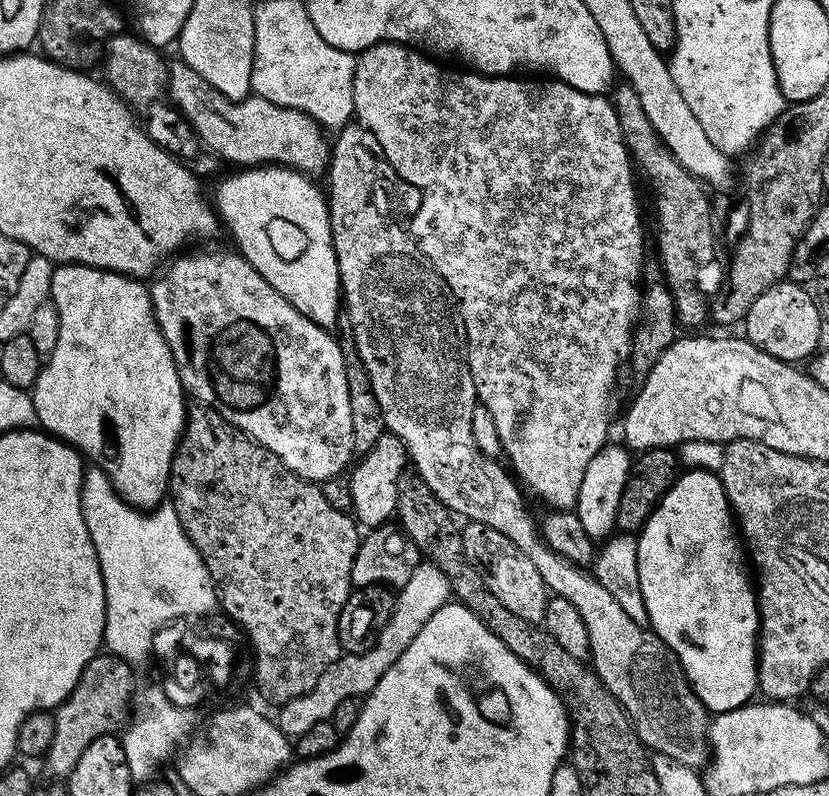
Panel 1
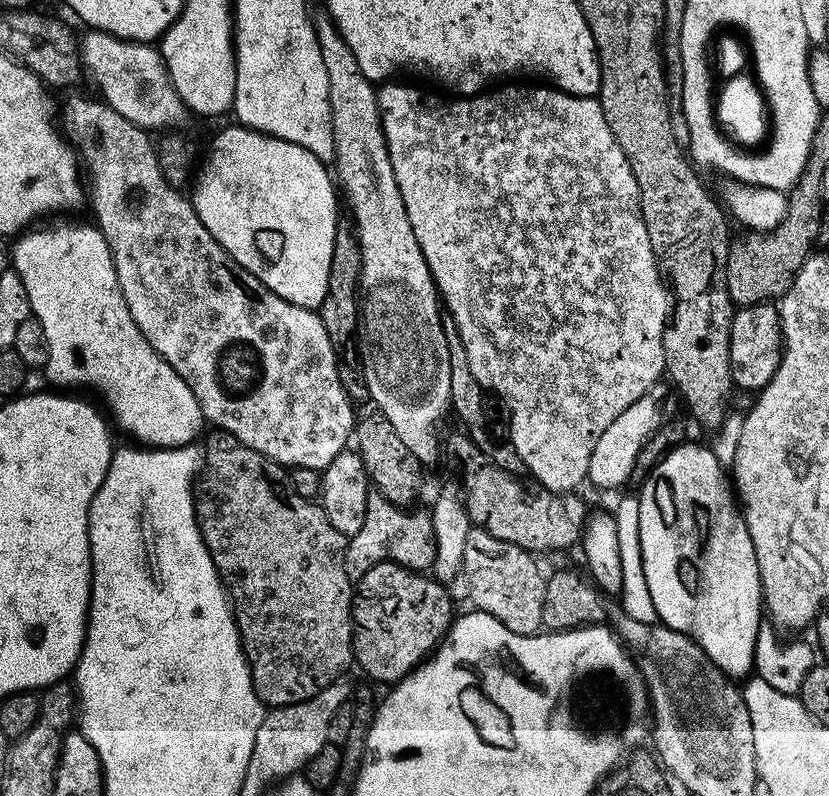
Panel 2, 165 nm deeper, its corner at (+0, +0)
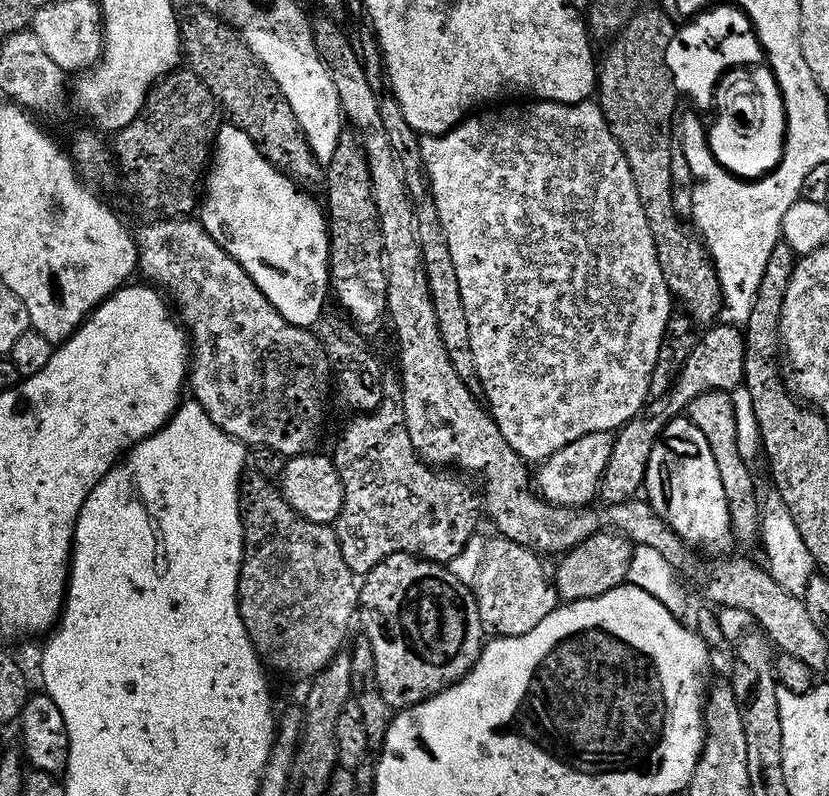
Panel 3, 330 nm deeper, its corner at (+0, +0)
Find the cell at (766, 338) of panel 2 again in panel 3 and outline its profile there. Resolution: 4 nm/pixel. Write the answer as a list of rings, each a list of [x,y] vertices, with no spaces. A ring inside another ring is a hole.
[[[716,322],[705,327],[697,335],[696,344],[690,350],[682,370],[676,375],[676,381],[663,397],[665,416],[656,412],[653,416],[637,415],[621,426],[615,433],[613,449],[610,451],[609,462],[601,475],[599,499],[605,505],[621,504],[623,500],[633,499],[644,487],[646,466],[650,462],[650,450],[654,450],[654,442],[663,430],[666,417],[679,416],[687,409],[694,397],[704,392],[735,393],[744,383],[744,333],[735,324]]]

